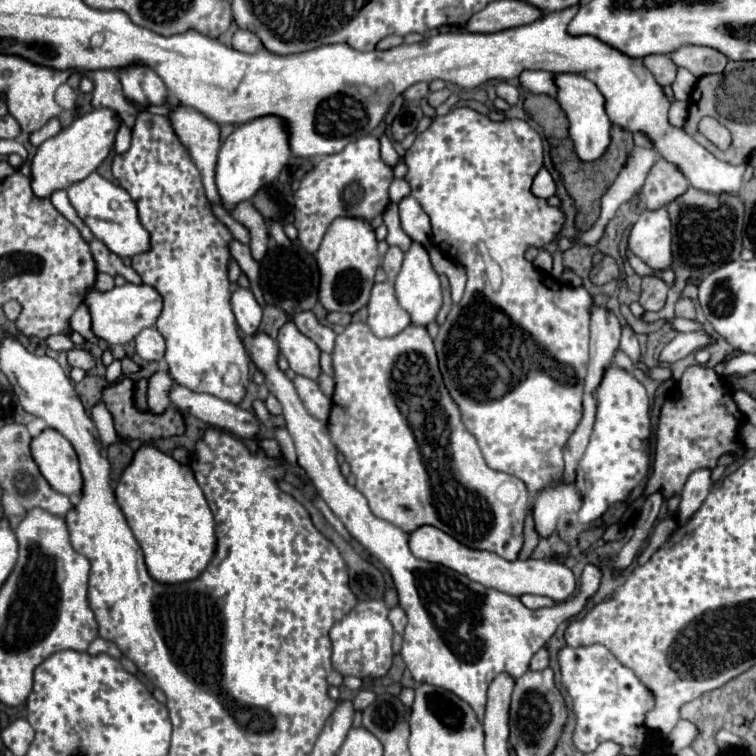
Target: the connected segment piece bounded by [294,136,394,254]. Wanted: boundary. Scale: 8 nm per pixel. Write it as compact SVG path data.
M364 136L348 144L338 154L322 156L316 162L314 170L302 178L300 188L294 194L294 226L298 230L298 240L302 248L314 254L320 246L320 240L324 238L324 232L336 218L348 216L374 220L376 216L380 216L390 202L388 186L392 180L394 170L380 158L380 142L374 136Z

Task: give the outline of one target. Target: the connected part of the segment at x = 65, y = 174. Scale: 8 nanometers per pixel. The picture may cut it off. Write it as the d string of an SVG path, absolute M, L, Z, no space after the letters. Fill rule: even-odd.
M98 108L88 114L78 116L68 128L60 130L56 136L48 138L38 148L38 152L34 154L32 164L30 164L30 174L32 174L30 186L32 186L34 196L50 198L56 190L66 190L72 184L90 176L102 164L102 160L108 156L110 146L114 144L114 134L116 134L118 126L120 126L120 122L114 118L114 110Z

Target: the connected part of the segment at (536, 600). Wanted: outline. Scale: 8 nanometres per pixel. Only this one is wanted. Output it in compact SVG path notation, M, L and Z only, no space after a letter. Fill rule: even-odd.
M524 594L524 596L520 596L520 602L526 608L546 608L546 606L554 606L554 600L546 598L546 596L536 596L536 594Z

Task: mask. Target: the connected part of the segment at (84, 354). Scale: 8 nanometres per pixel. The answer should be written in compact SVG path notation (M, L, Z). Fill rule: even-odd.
M74 348L74 350L68 352L68 364L70 366L78 366L78 368L82 368L82 370L88 372L88 370L94 368L96 360L94 360L94 356L92 356L90 350L86 350L86 348Z

